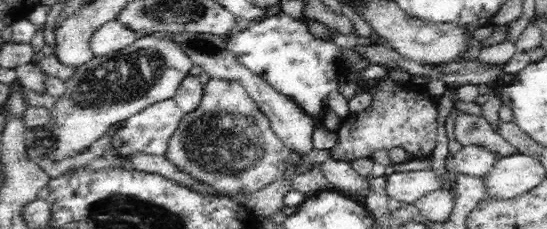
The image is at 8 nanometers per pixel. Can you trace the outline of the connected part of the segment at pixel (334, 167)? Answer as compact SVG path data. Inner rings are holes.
M332 157L328 158L326 162L318 163L318 165L321 165L322 172L328 179L330 188L339 188L345 193L359 193L359 195L362 195L362 199L370 195L370 179L359 175L353 169L352 163L337 161Z

